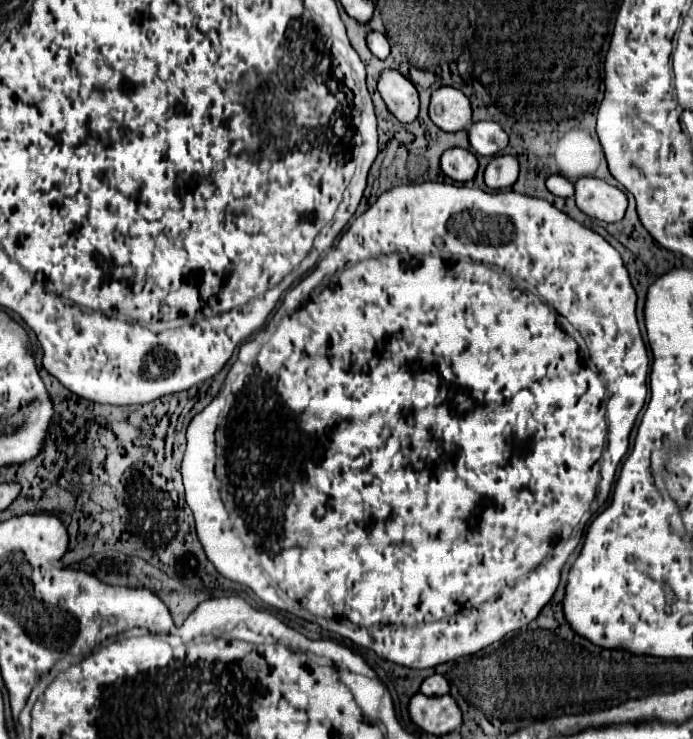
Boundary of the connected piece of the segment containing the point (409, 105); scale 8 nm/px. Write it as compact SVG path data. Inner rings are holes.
M382 69L378 77L378 93L382 95L390 113L402 121L410 123L418 117L418 91L410 79L404 79L398 71Z

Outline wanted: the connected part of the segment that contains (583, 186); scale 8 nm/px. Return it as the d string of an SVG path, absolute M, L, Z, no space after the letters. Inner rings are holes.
M582 177L574 183L574 199L576 205L592 219L600 219L606 223L620 221L624 217L628 199L618 189L608 185L602 179Z

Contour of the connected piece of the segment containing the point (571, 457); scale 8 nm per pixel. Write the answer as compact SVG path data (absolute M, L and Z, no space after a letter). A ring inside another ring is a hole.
M426 181L416 185L402 185L394 187L386 193L382 193L376 203L364 211L356 221L344 231L344 235L338 239L338 243L330 249L330 253L296 285L286 293L282 300L280 309L274 313L272 321L266 325L264 331L260 331L252 341L246 341L246 345L240 351L238 361L230 367L218 395L212 399L210 405L206 405L188 425L188 445L184 453L182 463L182 477L186 487L186 503L194 513L196 519L196 531L198 539L216 567L220 575L224 575L230 581L236 581L248 589L252 589L266 605L288 611L304 621L318 623L322 629L338 633L352 643L376 651L382 659L388 659L396 665L412 667L412 669L426 669L436 667L440 663L454 661L464 655L472 655L494 641L500 641L506 633L516 631L524 625L528 625L532 619L538 617L542 607L552 599L554 591L560 585L562 569L576 549L576 545L582 539L584 525L588 519L596 513L594 509L602 507L612 491L612 483L616 477L616 467L624 453L628 451L628 437L634 427L636 415L644 407L646 401L646 377L648 377L648 351L642 341L642 333L636 319L636 291L630 283L628 269L624 267L624 261L620 253L598 233L592 229L580 225L560 209L556 209L546 199L528 197L516 191L482 191L482 189L470 189L466 185L452 185L452 183ZM581 341L585 341L589 361L586 367L584 359L580 357Z

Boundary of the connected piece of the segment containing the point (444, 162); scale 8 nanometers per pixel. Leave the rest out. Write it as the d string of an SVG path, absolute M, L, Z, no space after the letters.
M452 147L452 151L444 151L440 157L442 171L454 181L468 181L478 171L478 159L472 151L462 147Z

